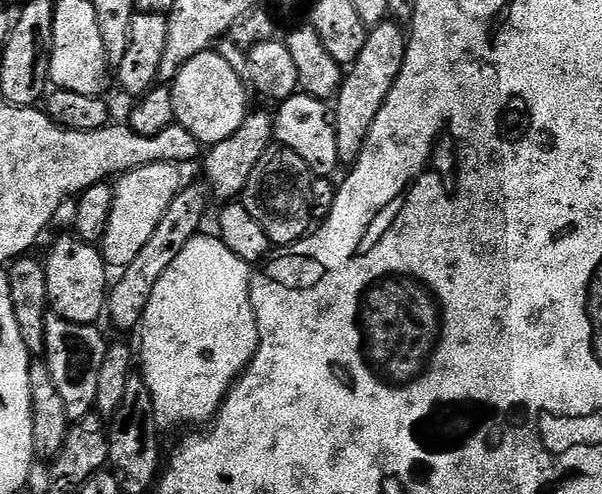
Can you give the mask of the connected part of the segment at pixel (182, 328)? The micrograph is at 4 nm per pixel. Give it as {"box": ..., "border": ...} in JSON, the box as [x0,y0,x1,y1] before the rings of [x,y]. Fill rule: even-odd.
{"box":[138,233,260,428],"border":[[[201,233],[191,239],[182,253],[174,257],[170,269],[158,277],[158,285],[154,285],[154,293],[150,293],[150,305],[146,305],[146,313],[138,328],[138,367],[139,370],[141,367],[145,385],[149,387],[156,422],[161,428],[180,427],[183,423],[204,425],[216,418],[225,395],[247,369],[260,344],[249,289],[250,264],[230,253],[215,234]]]}

